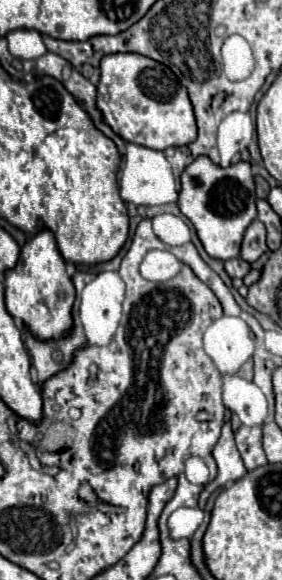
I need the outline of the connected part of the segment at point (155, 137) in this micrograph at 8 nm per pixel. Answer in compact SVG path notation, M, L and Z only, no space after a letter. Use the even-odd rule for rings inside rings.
M110 54L102 58L96 104L104 120L126 142L166 150L168 146L190 144L196 138L196 120L186 88L164 64L142 54Z

